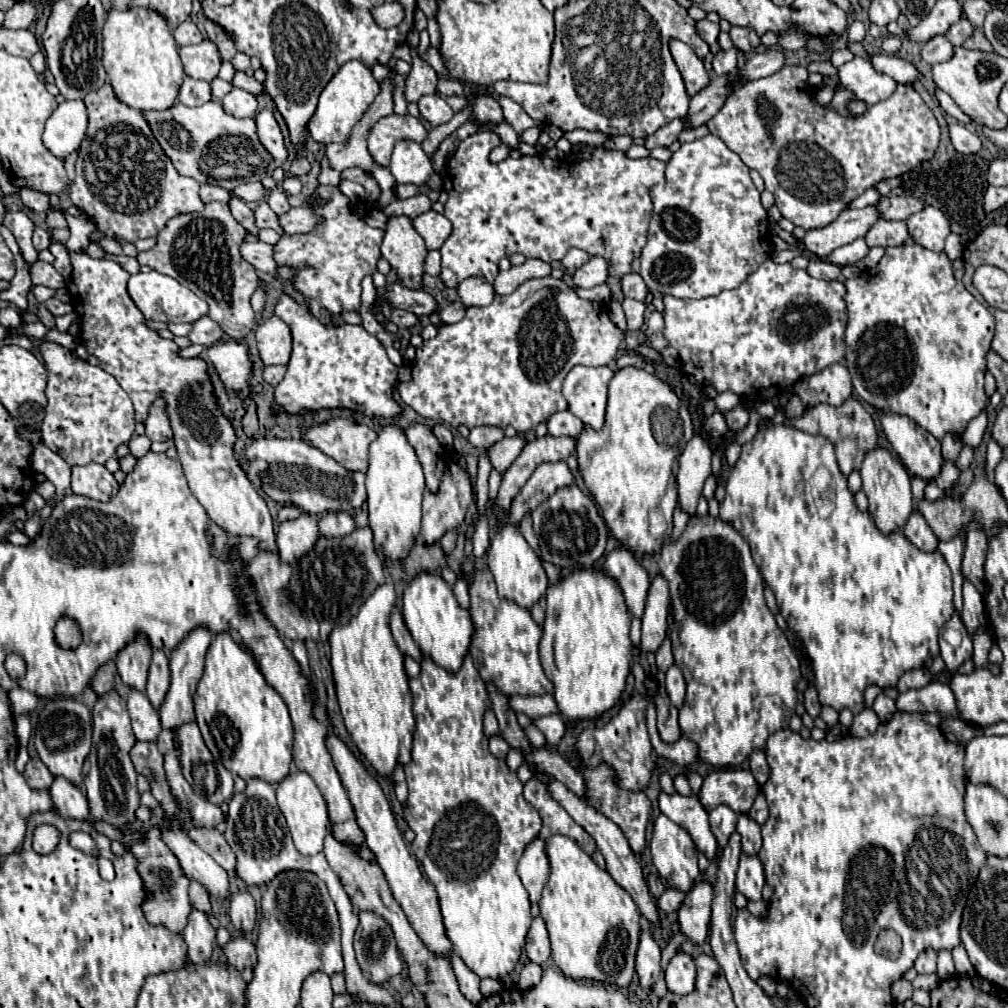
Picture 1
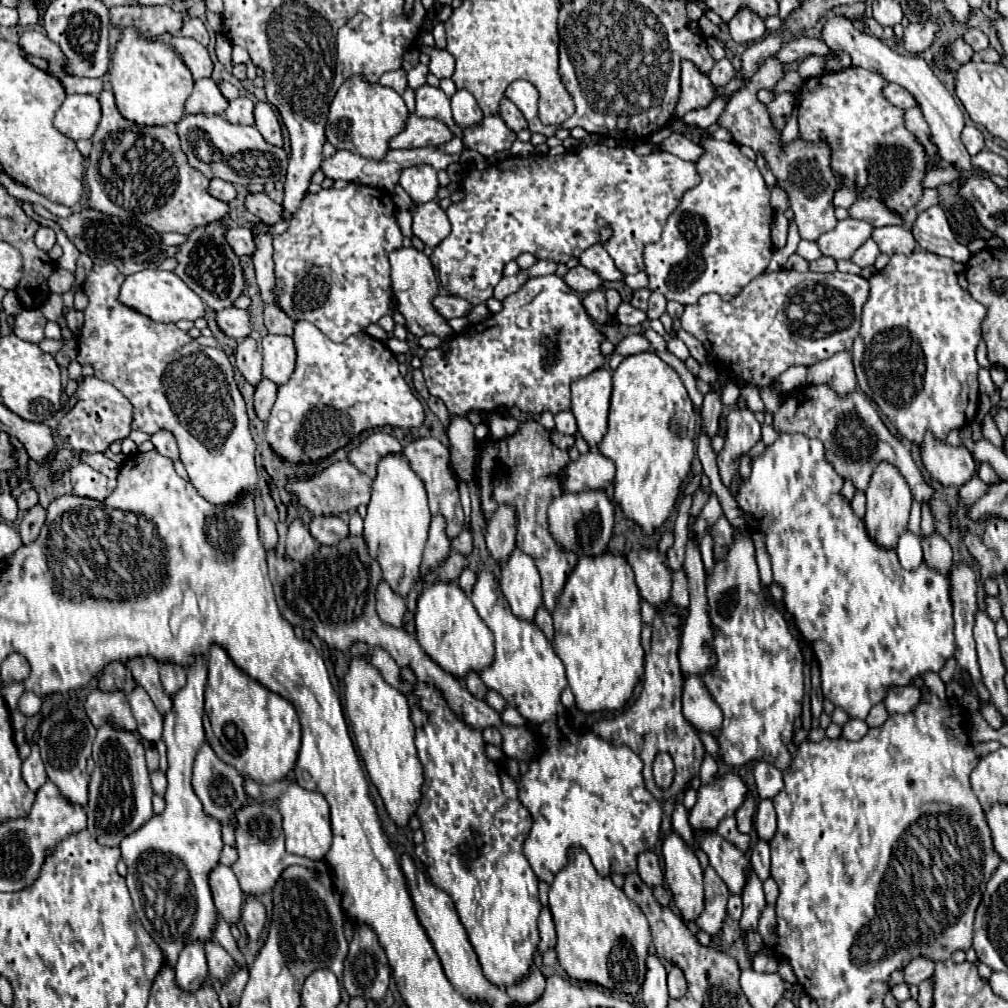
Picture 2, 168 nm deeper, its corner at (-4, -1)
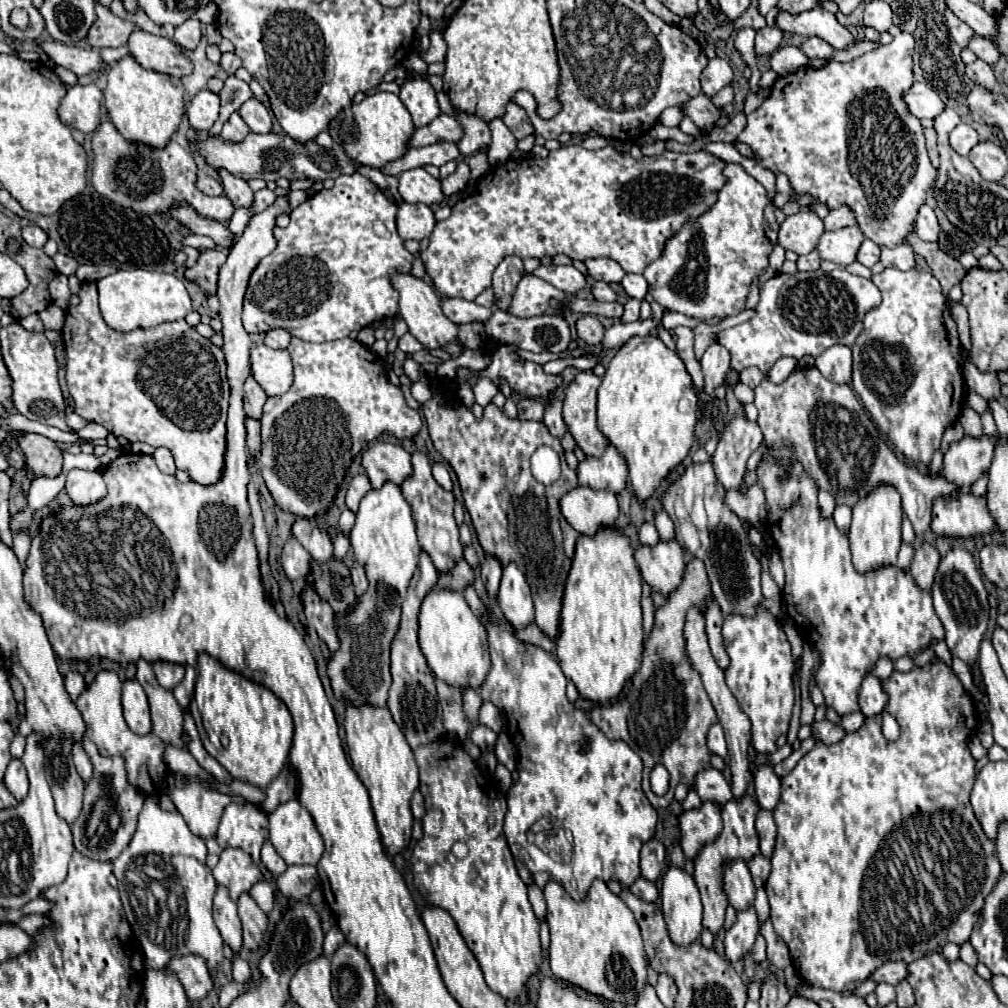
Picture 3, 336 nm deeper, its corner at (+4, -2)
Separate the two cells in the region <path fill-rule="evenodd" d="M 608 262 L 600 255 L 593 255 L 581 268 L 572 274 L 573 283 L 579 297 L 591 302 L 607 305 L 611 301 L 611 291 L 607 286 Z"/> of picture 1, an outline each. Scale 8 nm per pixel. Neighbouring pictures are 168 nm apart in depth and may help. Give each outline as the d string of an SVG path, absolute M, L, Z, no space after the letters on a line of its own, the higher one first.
M593 255L587 263L572 274L574 285L585 289L606 283L607 278L608 262L600 258L600 255Z
M607 283L599 284L599 286L589 289L577 287L575 293L582 299L599 302L603 305L607 305L607 303L611 301L611 291Z

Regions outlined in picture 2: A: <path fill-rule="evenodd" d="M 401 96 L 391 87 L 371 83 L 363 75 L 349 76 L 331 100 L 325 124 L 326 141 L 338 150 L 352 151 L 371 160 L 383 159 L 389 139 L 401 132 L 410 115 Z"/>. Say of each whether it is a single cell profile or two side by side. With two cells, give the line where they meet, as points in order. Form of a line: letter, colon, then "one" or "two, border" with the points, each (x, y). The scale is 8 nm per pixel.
A: one

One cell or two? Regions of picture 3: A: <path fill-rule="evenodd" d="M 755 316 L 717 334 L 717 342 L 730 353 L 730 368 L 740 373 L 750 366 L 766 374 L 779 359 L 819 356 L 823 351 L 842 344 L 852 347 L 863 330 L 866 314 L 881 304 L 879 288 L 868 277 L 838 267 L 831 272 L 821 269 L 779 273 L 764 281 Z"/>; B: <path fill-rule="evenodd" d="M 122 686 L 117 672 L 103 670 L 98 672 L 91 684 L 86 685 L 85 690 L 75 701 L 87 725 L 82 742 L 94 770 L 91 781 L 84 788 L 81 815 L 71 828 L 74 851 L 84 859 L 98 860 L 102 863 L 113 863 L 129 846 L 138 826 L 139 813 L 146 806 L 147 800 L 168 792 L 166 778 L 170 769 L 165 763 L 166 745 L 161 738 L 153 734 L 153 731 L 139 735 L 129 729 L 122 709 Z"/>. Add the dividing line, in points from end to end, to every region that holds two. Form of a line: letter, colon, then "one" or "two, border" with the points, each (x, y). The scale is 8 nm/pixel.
A: one
B: two, border (84, 737), (88, 737), (103, 755), (119, 755), (124, 760), (126, 779), (147, 799)

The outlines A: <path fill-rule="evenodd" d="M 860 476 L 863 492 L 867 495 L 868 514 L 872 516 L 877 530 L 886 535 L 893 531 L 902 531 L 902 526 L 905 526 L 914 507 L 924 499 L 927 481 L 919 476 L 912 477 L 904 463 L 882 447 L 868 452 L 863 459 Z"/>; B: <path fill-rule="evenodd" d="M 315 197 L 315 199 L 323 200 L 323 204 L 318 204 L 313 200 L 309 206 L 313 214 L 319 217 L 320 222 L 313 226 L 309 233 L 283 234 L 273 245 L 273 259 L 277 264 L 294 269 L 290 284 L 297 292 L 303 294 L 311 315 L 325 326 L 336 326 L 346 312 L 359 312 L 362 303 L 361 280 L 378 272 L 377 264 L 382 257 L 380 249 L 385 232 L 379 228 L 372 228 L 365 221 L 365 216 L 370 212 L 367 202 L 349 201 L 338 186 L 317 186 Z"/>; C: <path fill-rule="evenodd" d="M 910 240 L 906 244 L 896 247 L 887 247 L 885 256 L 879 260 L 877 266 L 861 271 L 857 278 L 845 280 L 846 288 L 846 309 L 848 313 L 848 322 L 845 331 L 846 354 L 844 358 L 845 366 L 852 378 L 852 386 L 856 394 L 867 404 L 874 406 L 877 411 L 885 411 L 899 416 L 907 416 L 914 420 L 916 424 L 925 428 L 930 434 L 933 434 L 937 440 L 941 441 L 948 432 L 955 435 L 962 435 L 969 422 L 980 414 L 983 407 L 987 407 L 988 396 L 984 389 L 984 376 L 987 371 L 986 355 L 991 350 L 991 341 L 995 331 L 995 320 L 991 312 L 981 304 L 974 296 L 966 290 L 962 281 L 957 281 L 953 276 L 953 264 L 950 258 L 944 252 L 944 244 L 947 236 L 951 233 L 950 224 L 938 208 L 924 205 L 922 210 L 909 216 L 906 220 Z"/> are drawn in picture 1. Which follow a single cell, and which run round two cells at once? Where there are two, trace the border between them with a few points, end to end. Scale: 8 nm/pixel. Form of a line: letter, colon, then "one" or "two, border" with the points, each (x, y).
A: two, border (912, 477), (910, 488), (915, 505)
B: one
C: two, border (910, 241), (916, 242), (932, 251), (943, 251)

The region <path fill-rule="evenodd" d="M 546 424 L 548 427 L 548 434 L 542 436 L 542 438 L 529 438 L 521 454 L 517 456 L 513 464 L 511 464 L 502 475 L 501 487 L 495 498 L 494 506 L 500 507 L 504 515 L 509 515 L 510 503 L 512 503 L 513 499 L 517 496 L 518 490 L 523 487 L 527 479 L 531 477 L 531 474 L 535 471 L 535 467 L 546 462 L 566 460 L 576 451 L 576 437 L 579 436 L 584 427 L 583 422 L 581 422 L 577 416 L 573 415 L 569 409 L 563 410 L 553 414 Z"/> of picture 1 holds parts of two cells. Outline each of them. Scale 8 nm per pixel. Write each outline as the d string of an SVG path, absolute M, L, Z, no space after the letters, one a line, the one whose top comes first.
M567 410L556 412L546 423L548 434L556 437L572 437L576 438L583 431L583 422Z
M546 434L539 437L529 438L528 443L519 456L515 459L513 464L505 470L503 473L503 478L501 481L501 487L499 488L499 493L495 498L494 506L500 507L500 510L504 515L509 515L510 512L510 503L513 502L513 499L517 496L518 490L526 484L527 479L531 477L531 474L535 471L535 467L539 464L546 462L558 462L560 460L566 460L572 453L576 451L576 438L572 437L556 437L551 436L551 434Z

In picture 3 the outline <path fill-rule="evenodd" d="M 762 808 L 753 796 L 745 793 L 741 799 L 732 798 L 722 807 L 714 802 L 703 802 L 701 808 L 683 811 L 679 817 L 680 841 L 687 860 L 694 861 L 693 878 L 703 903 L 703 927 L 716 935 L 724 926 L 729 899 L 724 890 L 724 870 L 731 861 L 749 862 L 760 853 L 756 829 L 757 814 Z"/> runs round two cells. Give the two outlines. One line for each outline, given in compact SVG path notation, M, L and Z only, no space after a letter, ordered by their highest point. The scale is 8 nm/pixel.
M745 793L741 799L732 798L721 809L722 830L719 836L705 845L695 857L693 878L699 889L703 903L703 927L716 935L724 926L725 912L729 899L724 890L724 870L731 861L743 860L749 862L760 853L760 840L756 829L757 814L762 808L753 796Z
M703 802L701 808L683 811L679 817L679 845L687 860L695 861L700 850L719 836L721 809L714 802Z

